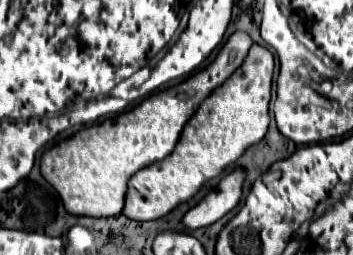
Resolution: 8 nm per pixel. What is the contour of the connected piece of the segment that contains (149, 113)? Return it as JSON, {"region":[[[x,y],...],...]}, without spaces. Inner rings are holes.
{"region":[[[236,31],[228,37],[218,57],[206,69],[190,75],[186,81],[166,91],[144,99],[130,111],[124,111],[114,119],[106,119],[100,125],[84,127],[74,137],[46,149],[42,155],[40,171],[44,179],[58,191],[66,211],[72,215],[88,217],[120,215],[124,209],[128,179],[136,171],[166,159],[174,151],[180,133],[190,121],[192,113],[242,65],[250,47],[250,35],[244,31]]]}

